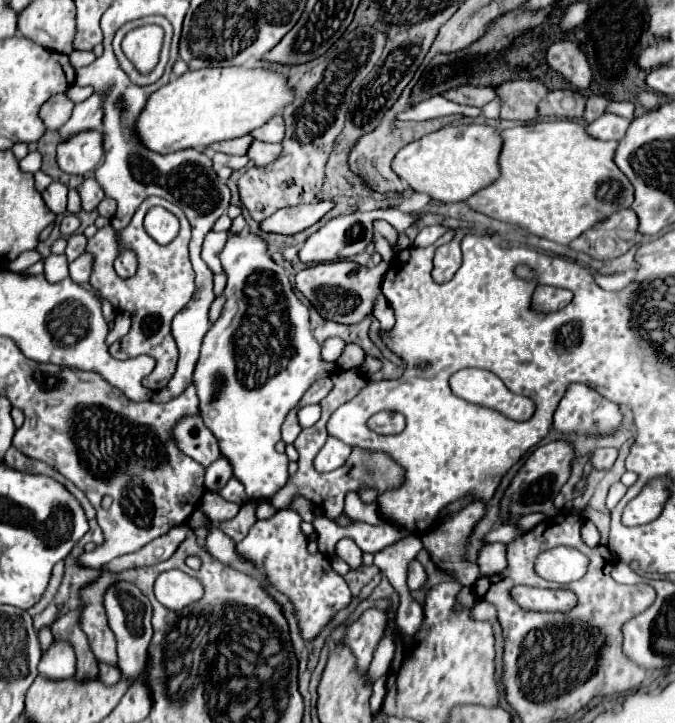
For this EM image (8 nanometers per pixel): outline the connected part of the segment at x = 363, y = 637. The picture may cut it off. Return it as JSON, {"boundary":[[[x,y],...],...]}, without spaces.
{"boundary":[[[366,609],[354,623],[348,625],[346,635],[342,637],[342,645],[350,647],[356,657],[356,669],[360,675],[368,671],[372,655],[386,635],[386,615],[380,609]]]}

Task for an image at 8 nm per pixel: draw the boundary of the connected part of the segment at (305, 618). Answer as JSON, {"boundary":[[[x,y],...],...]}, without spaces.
{"boundary":[[[290,509],[276,511],[270,519],[258,519],[236,547],[240,555],[266,571],[276,589],[292,599],[302,637],[308,641],[322,631],[322,627],[334,617],[336,611],[350,603],[350,587],[344,577],[334,573],[328,555],[308,551],[308,537],[300,525],[302,519],[298,513]]]}

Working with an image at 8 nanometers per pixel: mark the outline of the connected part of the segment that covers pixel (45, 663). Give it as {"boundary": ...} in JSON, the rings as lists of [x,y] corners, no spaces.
{"boundary":[[[52,643],[52,647],[42,655],[38,665],[40,675],[48,679],[68,679],[76,673],[76,657],[68,643]]]}

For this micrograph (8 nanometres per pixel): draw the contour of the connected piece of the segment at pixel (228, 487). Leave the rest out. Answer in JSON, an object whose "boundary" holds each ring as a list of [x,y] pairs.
{"boundary":[[[232,477],[232,479],[218,491],[218,495],[224,497],[226,501],[234,501],[234,503],[238,503],[238,505],[244,505],[244,503],[248,501],[246,491],[244,491],[244,485],[242,485],[236,477]]]}

